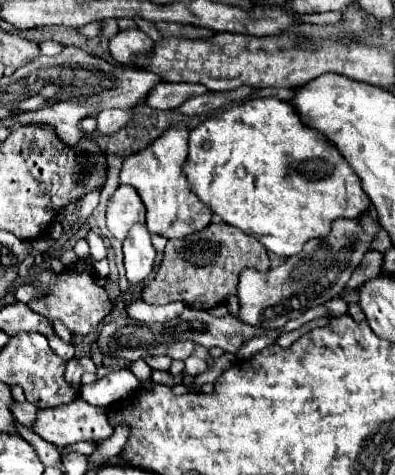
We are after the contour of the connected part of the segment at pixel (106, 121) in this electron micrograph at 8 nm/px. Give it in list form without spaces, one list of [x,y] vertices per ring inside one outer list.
[[[104,110],[98,114],[96,122],[98,122],[98,128],[88,134],[92,138],[100,136],[100,134],[114,134],[116,130],[120,130],[128,120],[132,120],[132,110]]]

